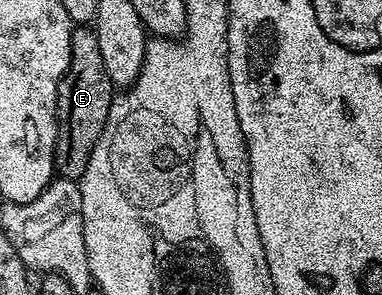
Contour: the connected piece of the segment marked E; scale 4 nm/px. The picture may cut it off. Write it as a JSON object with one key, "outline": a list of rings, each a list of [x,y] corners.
{"outline":[[[75,27],[70,34],[68,70],[62,75],[58,87],[58,141],[54,147],[54,170],[61,179],[81,181],[84,170],[88,166],[88,158],[92,158],[92,150],[96,150],[96,142],[100,142],[104,122],[108,122],[108,110],[112,106],[115,95],[116,89],[108,78],[108,70],[104,70],[104,57],[100,55],[100,42],[96,42],[93,27]]]}

